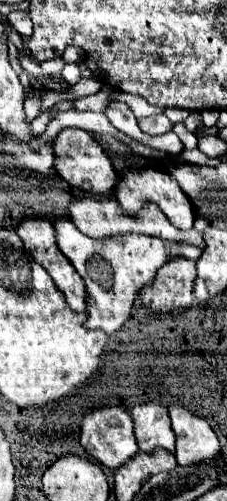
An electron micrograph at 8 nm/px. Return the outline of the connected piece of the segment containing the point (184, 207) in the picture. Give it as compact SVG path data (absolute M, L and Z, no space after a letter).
M130 169L128 173L120 175L120 183L116 185L116 199L118 199L120 207L126 213L136 215L136 211L144 209L148 203L156 203L160 207L160 211L170 219L170 223L176 229L188 231L188 229L194 227L196 215L194 215L194 211L190 207L188 197L182 193L176 179L170 173L162 171L162 169Z

